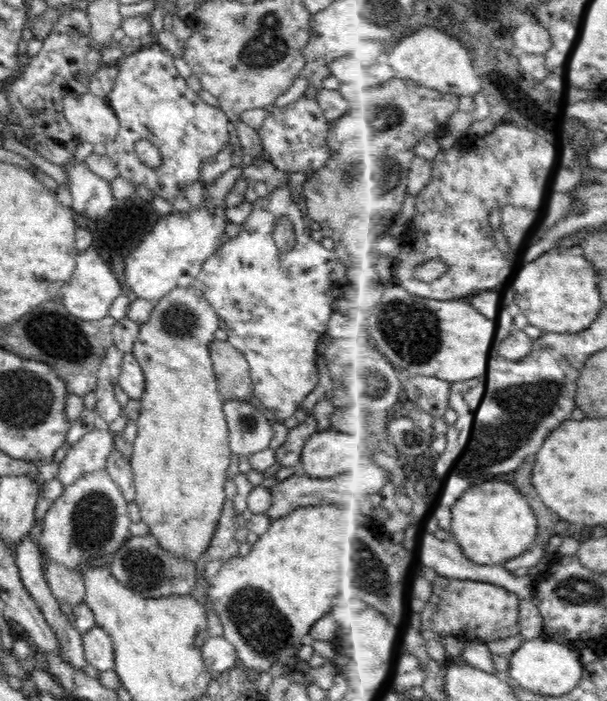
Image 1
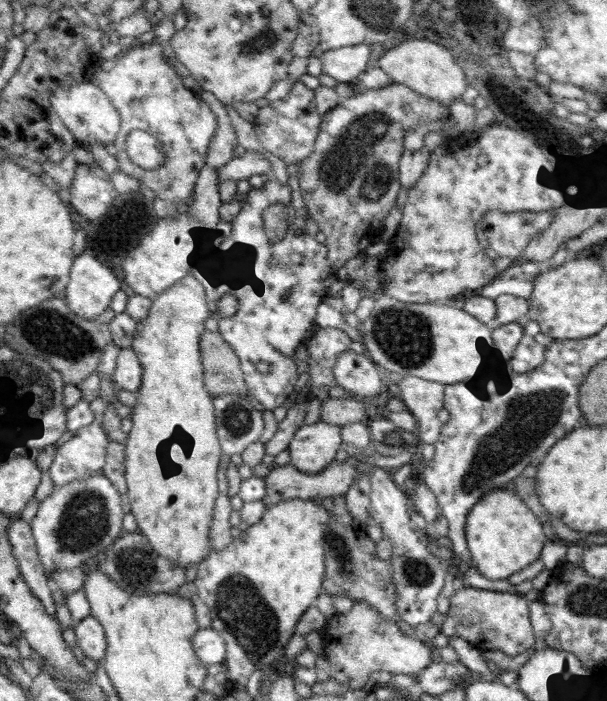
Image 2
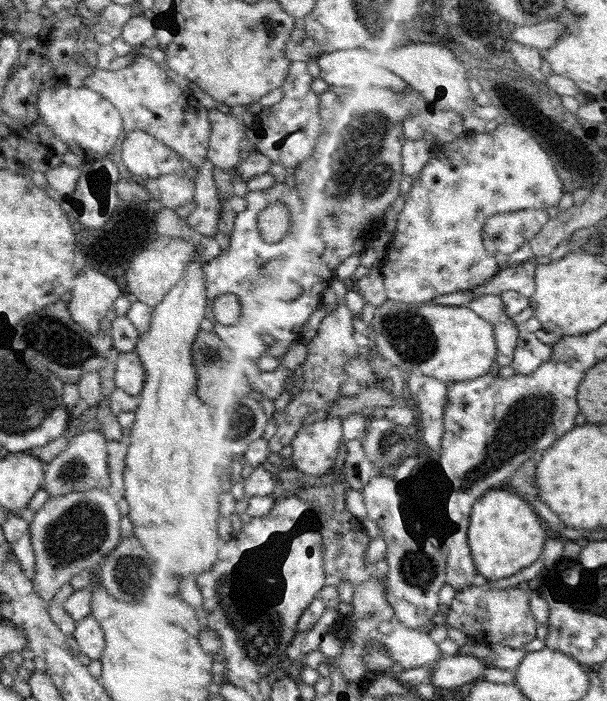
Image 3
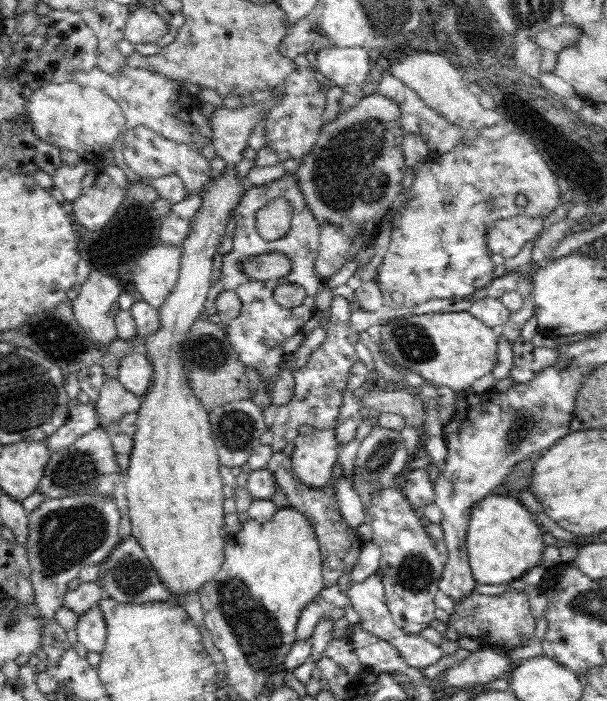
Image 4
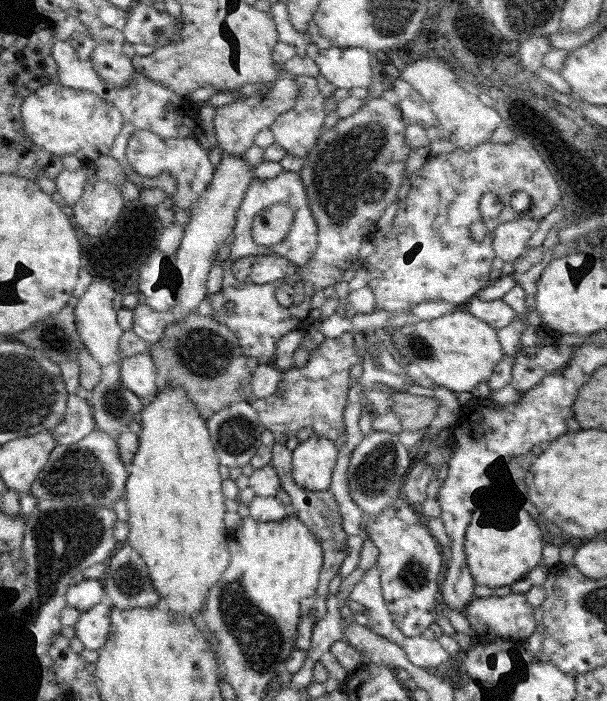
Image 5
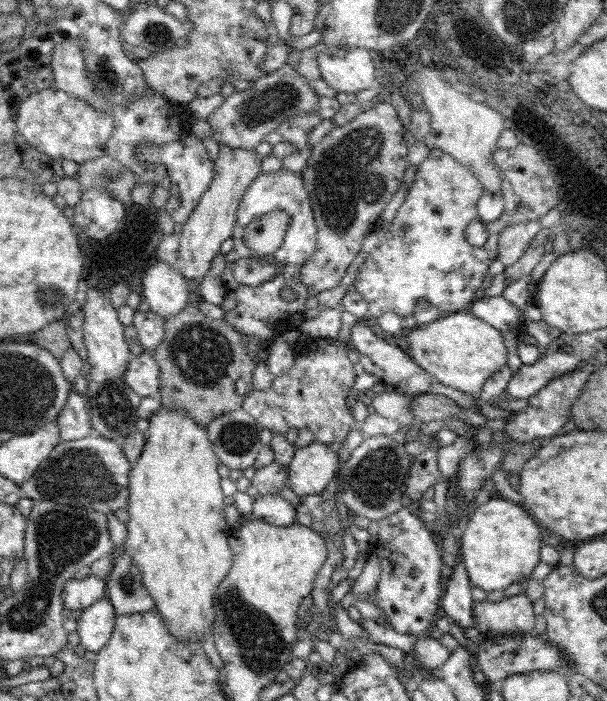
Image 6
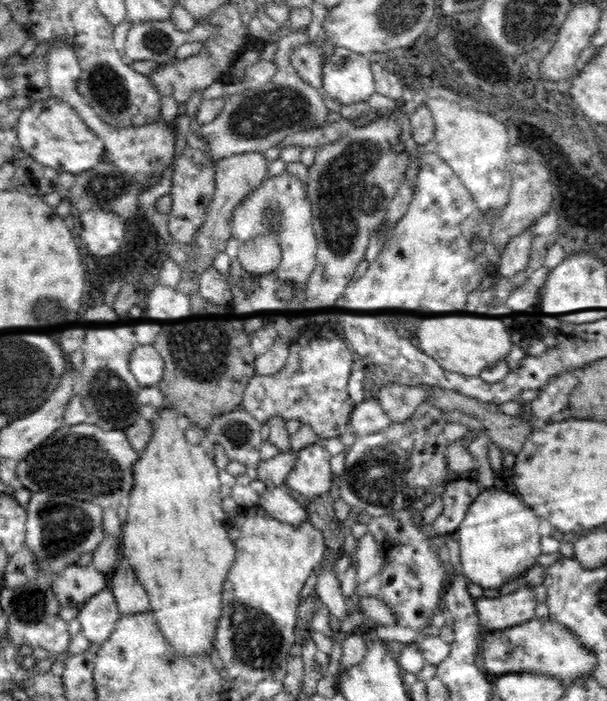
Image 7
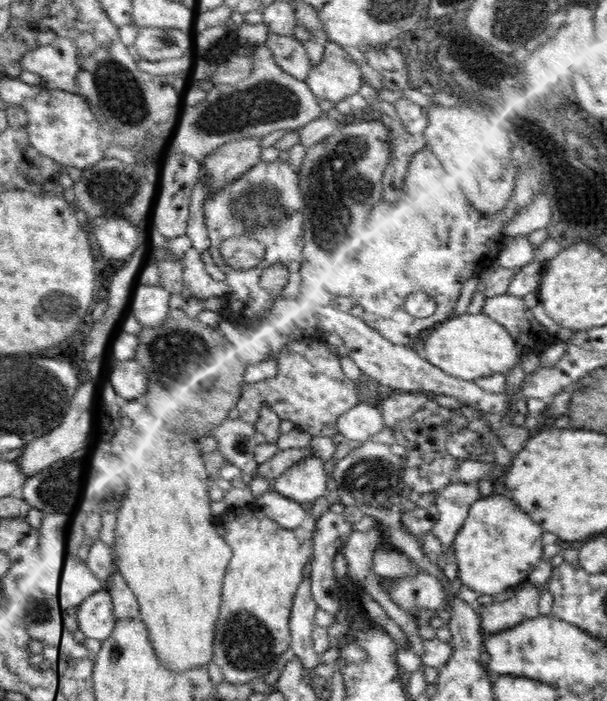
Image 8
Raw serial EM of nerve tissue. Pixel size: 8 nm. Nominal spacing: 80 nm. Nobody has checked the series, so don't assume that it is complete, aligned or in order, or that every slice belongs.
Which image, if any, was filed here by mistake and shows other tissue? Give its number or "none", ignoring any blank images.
none

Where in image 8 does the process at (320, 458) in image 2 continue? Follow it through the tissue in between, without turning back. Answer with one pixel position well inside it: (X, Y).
(306, 482)

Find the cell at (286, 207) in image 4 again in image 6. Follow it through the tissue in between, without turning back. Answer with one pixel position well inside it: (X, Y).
(263, 238)

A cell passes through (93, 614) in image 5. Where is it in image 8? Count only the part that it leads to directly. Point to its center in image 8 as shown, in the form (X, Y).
(95, 618)

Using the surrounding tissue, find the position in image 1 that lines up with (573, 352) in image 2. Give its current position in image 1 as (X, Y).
(565, 344)

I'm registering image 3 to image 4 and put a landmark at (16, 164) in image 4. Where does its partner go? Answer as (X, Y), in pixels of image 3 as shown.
(15, 168)

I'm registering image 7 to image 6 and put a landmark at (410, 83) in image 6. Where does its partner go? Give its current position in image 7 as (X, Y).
(410, 90)

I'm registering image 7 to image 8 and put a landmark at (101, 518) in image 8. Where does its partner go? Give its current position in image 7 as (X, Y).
(112, 514)

